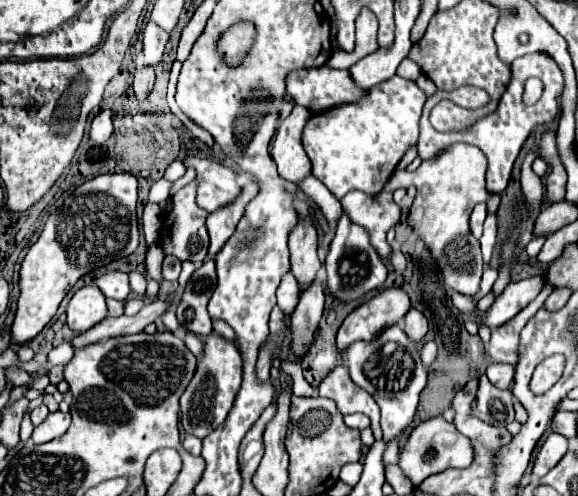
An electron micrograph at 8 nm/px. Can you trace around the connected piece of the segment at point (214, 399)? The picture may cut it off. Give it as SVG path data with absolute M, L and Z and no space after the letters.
M211 332L203 344L203 354L199 356L197 370L181 396L181 424L187 434L205 438L211 434L229 414L235 394L241 386L241 356L235 342Z

